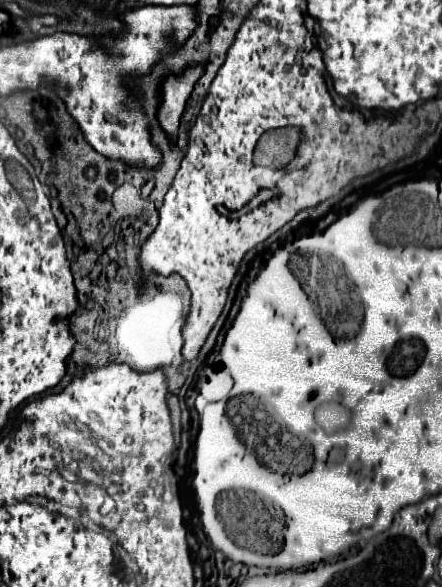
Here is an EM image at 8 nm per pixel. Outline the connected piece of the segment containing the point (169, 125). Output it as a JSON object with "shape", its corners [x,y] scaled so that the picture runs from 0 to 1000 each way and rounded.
{"shape":[[[441,112],[419,119],[410,129],[382,129],[369,140],[369,177],[360,184],[360,208],[387,228],[391,239],[400,232],[405,201],[414,194],[419,174],[432,160],[432,147],[455,126],[459,126],[459,112]]]}

